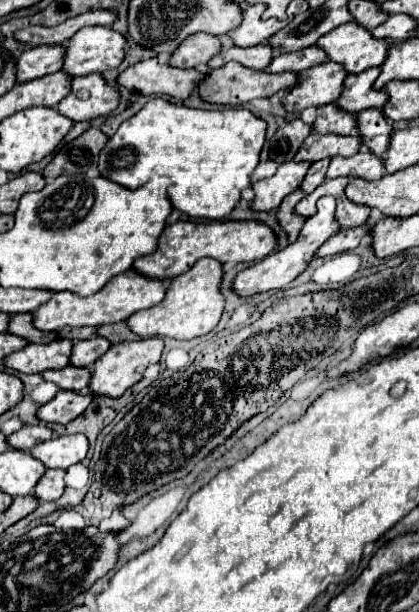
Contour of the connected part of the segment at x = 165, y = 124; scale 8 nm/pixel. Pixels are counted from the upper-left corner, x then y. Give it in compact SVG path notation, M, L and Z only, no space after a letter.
M159 97L145 103L145 107L123 121L117 133L105 143L99 153L99 175L123 185L127 189L137 189L151 175L163 175L171 179L169 201L173 209L179 209L191 219L223 219L241 199L241 191L249 185L249 175L259 163L259 153L265 143L265 121L257 119L249 109L223 109L223 111L203 111L189 109L167 103Z

